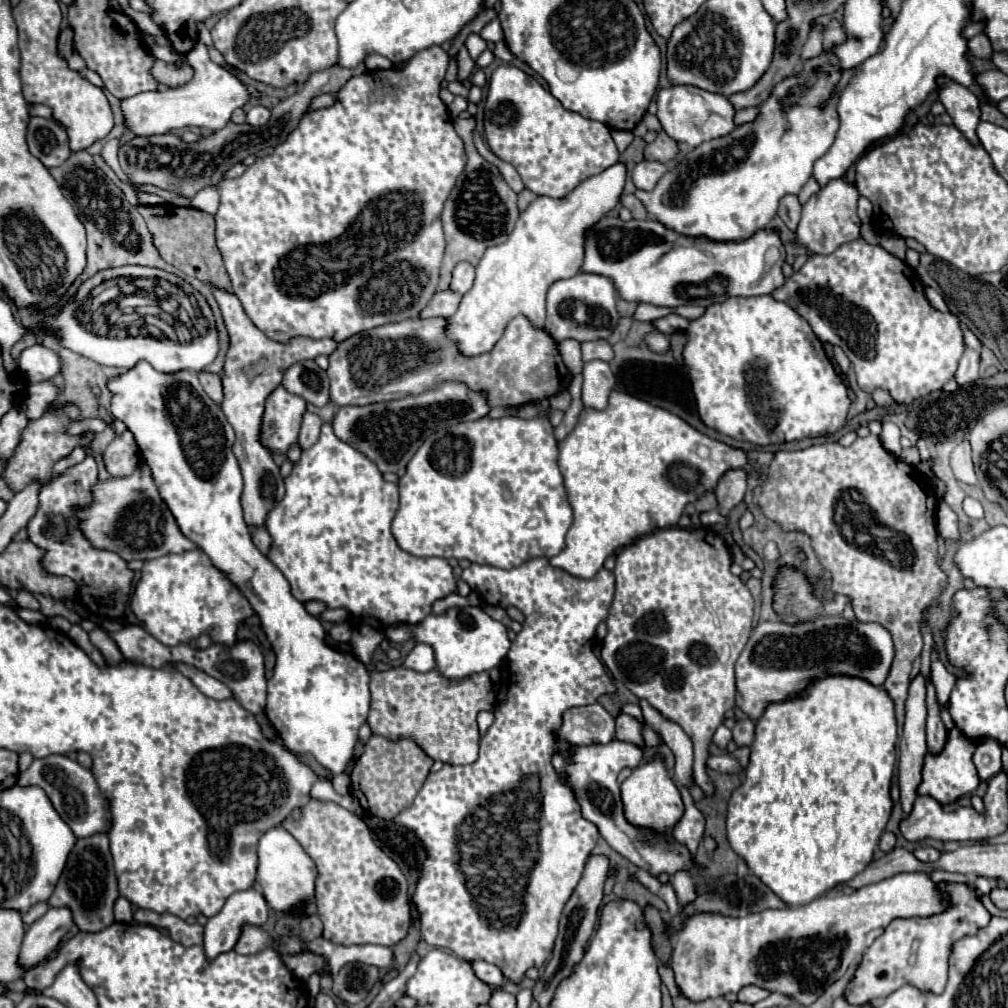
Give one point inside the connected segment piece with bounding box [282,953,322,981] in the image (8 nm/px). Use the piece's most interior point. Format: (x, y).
(303, 967)

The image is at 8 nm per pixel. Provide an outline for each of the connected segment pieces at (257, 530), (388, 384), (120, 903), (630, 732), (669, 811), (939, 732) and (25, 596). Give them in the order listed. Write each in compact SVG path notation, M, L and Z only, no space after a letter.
M250 525L248 531L250 531L250 537L252 537L252 543L266 555L266 549L270 549L270 535L266 533L266 529Z
M526 317L510 321L494 349L470 361L462 361L462 357L454 353L454 345L442 337L442 325L446 325L446 319L406 319L362 331L338 343L338 349L330 355L328 367L330 401L338 407L362 407L418 395L442 381L462 381L470 385L470 389L486 391L490 407L518 407L542 397L552 397L560 389L566 389L572 379L558 353L558 343L544 329L534 329Z
M120 897L120 899L116 901L116 905L114 905L114 915L116 915L116 921L132 923L132 921L134 921L134 919L132 919L132 915L134 915L134 911L132 911L132 903L126 901L124 897Z
M618 715L616 717L618 721L618 741L628 741L628 743L634 743L634 745L644 745L644 739L642 739L642 725L630 717L630 715Z
M656 753L650 761L644 761L638 767L634 767L632 775L628 779L624 779L622 803L624 803L626 819L632 825L642 825L642 827L650 827L650 829L670 831L684 813L684 803L682 803L680 791L678 791L676 783L672 781L672 775L666 769L664 757L660 753Z
M928 681L926 689L928 689L928 695L926 695L926 703L928 703L928 723L926 723L928 749L930 749L932 755L938 755L944 749L944 743L946 743L946 729L944 729L942 719L938 717L938 703L936 703L934 685Z
M22 589L22 591L18 591L18 597L16 597L16 603L22 607L22 609L40 609L40 605L38 605L38 601L36 601L36 597L30 593L30 591L26 591L26 589Z

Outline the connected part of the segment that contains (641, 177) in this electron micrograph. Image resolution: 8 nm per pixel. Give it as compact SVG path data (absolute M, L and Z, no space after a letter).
M642 161L634 167L634 185L642 191L652 191L660 177L664 175L666 165L658 161Z

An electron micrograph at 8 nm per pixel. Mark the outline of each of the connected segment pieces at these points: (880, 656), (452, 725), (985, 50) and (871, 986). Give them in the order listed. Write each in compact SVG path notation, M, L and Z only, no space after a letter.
M816 615L812 621L788 625L784 621L762 621L736 661L736 707L750 719L760 719L770 703L802 697L816 681L830 675L864 679L876 687L884 685L894 659L892 635L880 623L862 623L840 615Z
M412 669L370 671L372 707L368 725L374 735L390 741L412 739L430 759L450 765L470 765L478 759L480 729L476 715L496 709L498 685L488 673L476 673L462 681L446 681L438 671L414 673Z
M978 33L976 37L970 39L970 53L976 57L990 57L992 55L992 45L986 33Z
M978 877L976 891L960 883L940 883L950 885L950 897L954 897L954 909L946 909L938 917L916 917L916 919L898 919L892 921L882 937L878 937L870 949L864 953L854 981L848 983L850 997L846 997L852 1005L864 1005L866 1001L878 1001L888 997L892 991L900 989L906 983L918 985L918 989L926 989L932 993L942 993L948 977L948 957L950 945L962 937L978 933L980 927L986 927L990 921L990 913L978 901L978 895L990 893L994 889L994 881Z

